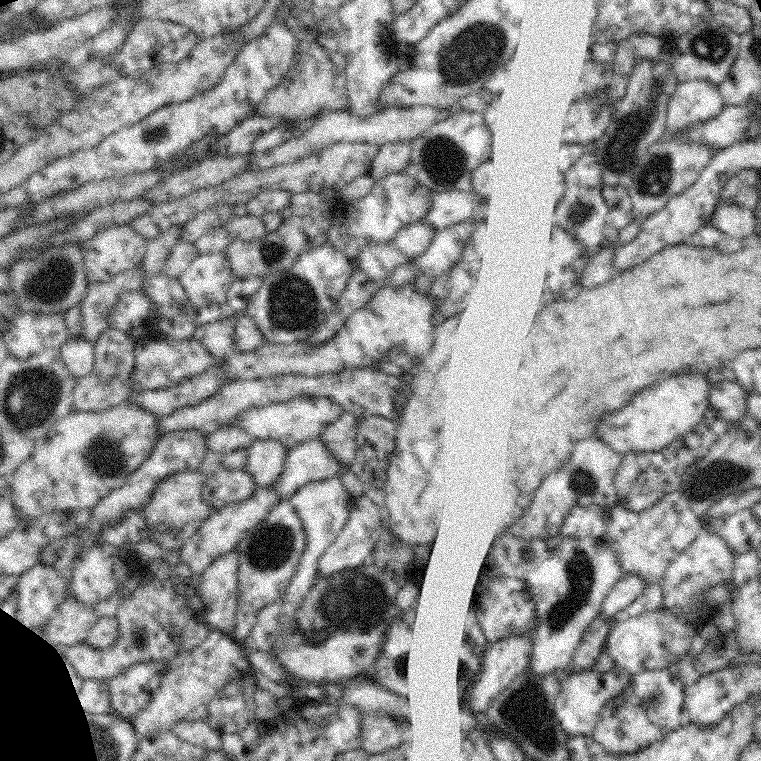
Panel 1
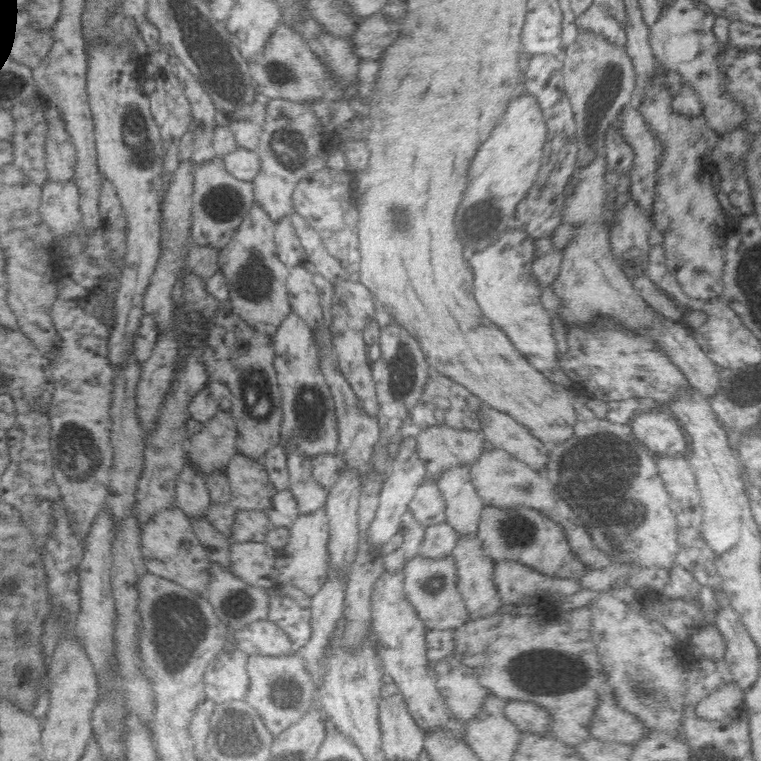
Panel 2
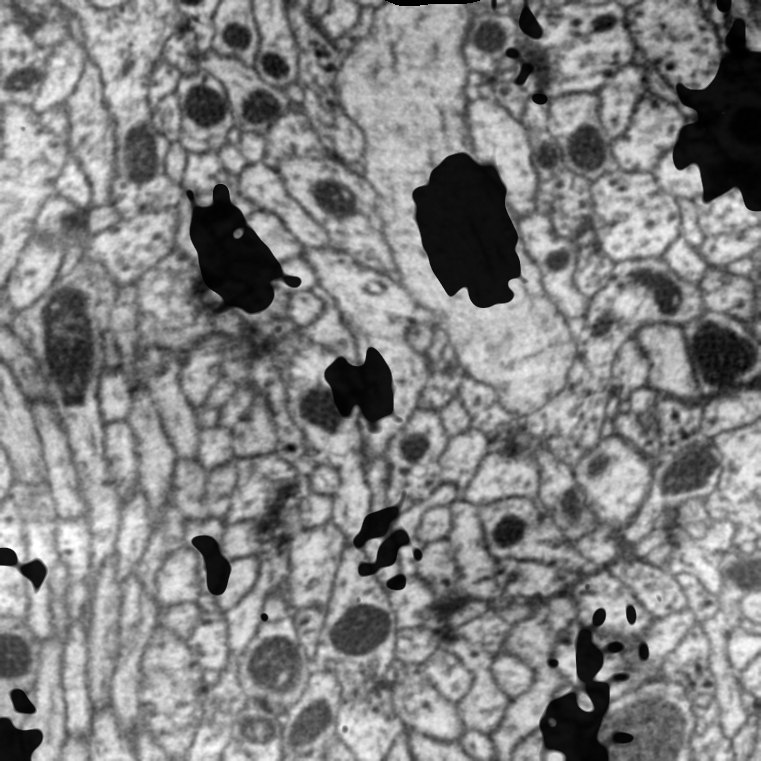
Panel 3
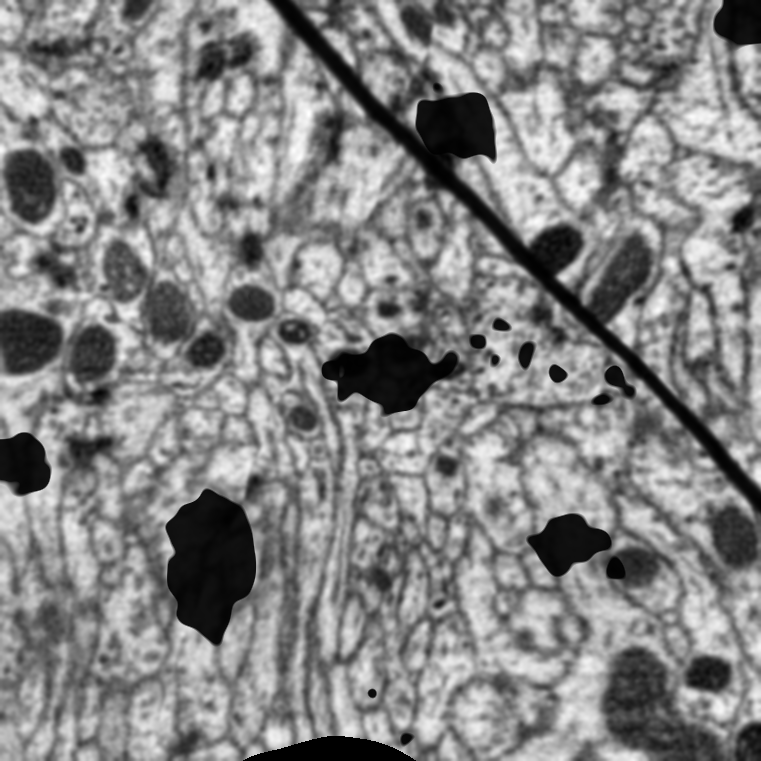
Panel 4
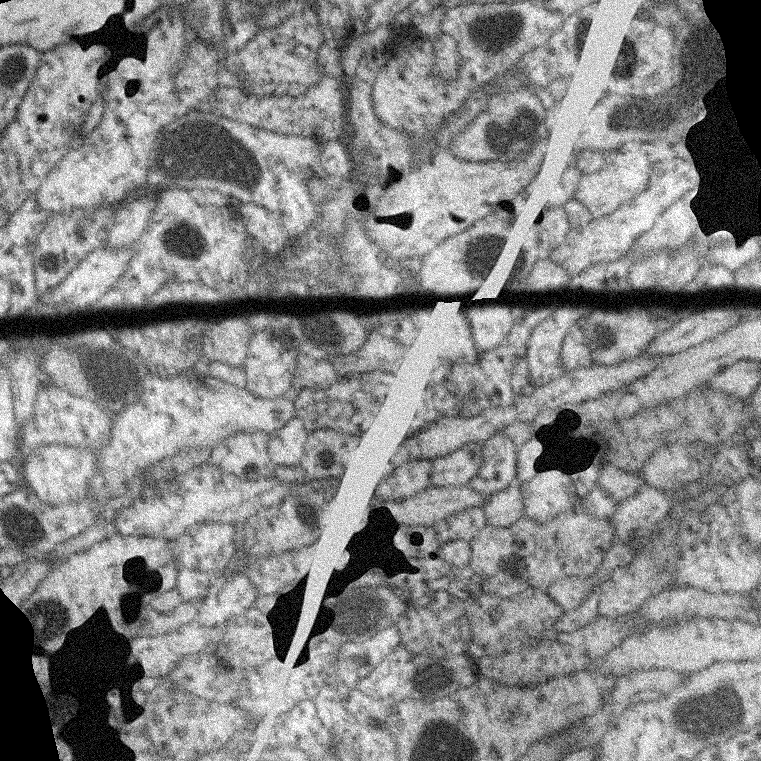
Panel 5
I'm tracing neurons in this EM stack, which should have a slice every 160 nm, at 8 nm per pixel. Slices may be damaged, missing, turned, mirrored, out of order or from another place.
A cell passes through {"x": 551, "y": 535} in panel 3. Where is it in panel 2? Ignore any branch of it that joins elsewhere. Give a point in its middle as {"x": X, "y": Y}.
{"x": 522, "y": 535}

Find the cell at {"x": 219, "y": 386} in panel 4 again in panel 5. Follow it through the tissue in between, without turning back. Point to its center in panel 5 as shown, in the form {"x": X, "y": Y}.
{"x": 465, "y": 524}

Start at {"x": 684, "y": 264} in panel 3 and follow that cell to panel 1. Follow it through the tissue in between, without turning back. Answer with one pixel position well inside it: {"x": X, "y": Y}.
{"x": 626, "y": 591}

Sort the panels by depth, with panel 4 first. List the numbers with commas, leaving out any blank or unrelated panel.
4, 5, 2, 1, 3

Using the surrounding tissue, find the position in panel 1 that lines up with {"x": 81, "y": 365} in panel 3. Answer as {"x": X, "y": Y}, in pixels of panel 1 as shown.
{"x": 280, "y": 109}

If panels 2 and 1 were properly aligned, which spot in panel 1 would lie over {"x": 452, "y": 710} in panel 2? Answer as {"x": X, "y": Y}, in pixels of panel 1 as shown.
{"x": 78, "y": 581}

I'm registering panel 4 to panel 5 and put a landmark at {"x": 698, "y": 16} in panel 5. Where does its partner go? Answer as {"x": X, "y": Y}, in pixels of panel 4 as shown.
{"x": 741, "y": 750}

